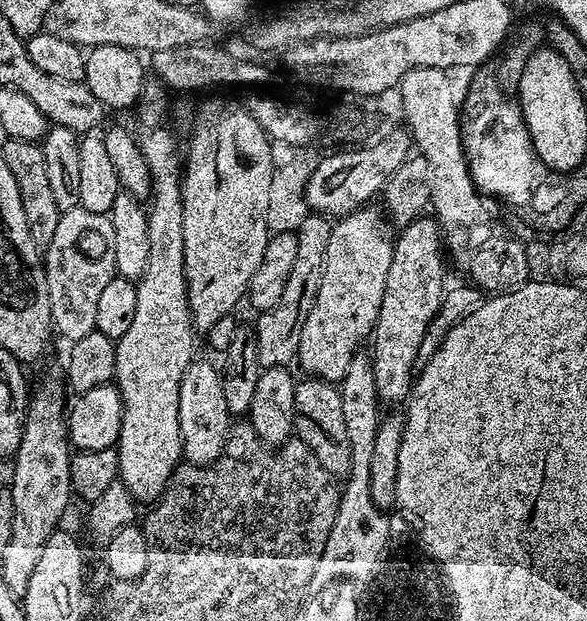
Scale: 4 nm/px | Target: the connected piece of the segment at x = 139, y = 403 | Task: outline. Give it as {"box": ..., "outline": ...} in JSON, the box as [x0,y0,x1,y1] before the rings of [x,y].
{"box":[115,86,195,505],"outline":[[[150,86],[144,92],[139,110],[136,112],[137,119],[141,122],[139,146],[149,170],[151,184],[151,198],[147,203],[149,217],[147,237],[151,241],[151,253],[147,253],[147,269],[143,269],[141,278],[136,280],[135,317],[127,333],[123,333],[123,337],[116,340],[117,360],[115,361],[117,370],[115,385],[121,390],[123,401],[123,425],[119,429],[116,446],[119,457],[119,479],[127,485],[134,500],[142,504],[145,502],[145,505],[160,499],[169,485],[174,469],[182,462],[179,389],[190,363],[195,359],[193,355],[195,328],[187,301],[187,281],[183,265],[183,197],[181,196],[183,155],[182,152],[181,155],[177,152],[177,139],[173,136],[172,129],[165,124],[165,114],[169,111],[168,105],[165,104],[166,92],[160,86],[152,87]]]}

